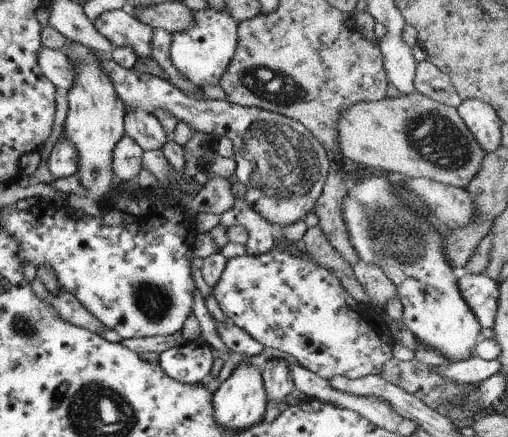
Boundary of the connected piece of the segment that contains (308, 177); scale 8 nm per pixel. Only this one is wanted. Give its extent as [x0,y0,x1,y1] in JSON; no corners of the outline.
[92,50,330,228]

